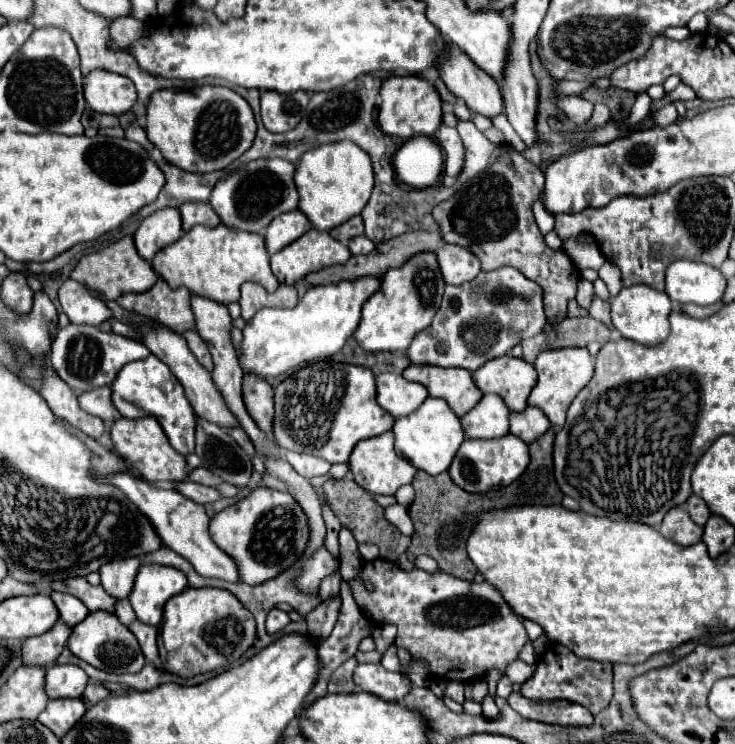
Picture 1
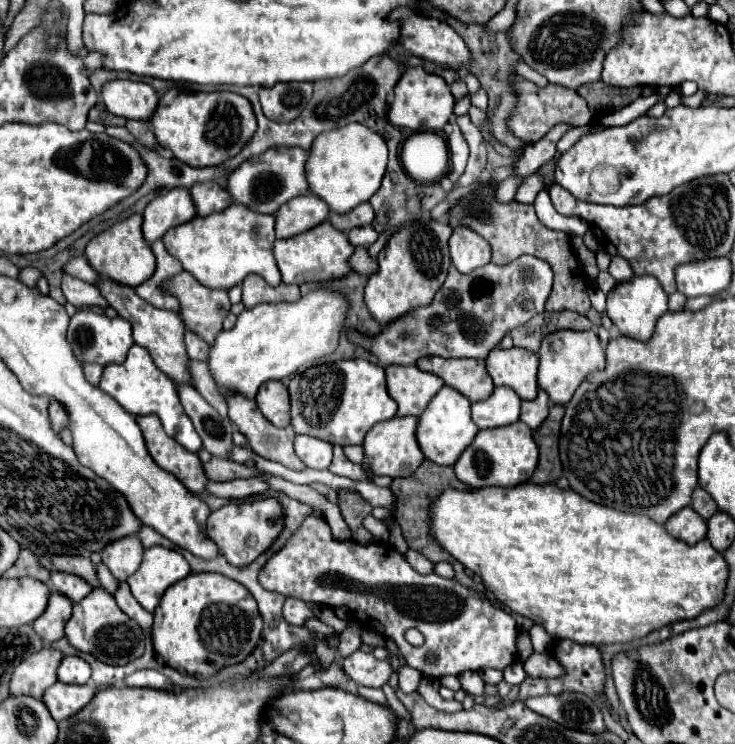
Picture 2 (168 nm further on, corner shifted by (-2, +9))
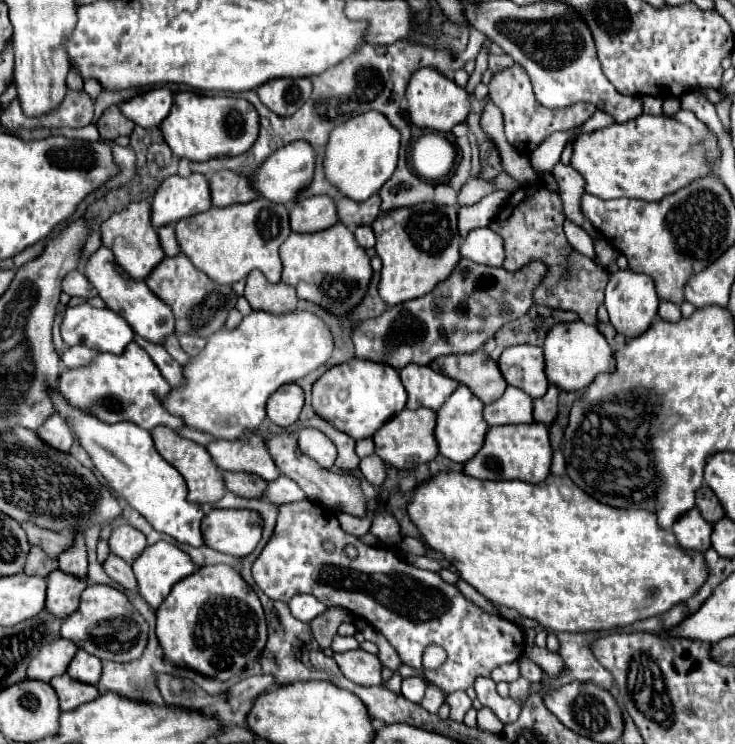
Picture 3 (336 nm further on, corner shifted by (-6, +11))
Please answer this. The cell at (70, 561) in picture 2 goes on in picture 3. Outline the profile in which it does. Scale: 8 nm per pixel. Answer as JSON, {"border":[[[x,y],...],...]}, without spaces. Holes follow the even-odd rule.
{"border":[[[24,523],[22,527],[24,527],[26,535],[28,535],[30,545],[42,547],[42,551],[44,551],[46,555],[50,555],[52,559],[58,559],[60,553],[64,553],[66,549],[72,547],[72,539],[66,537],[66,535],[52,533],[52,531],[48,531],[48,529],[40,529],[40,527],[28,525],[28,523]]]}

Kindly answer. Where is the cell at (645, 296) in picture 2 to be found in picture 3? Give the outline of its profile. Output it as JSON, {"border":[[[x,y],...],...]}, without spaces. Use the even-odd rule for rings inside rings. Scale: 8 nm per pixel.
{"border":[[[630,269],[628,271],[616,271],[616,273],[610,275],[610,281],[606,285],[606,301],[604,301],[604,305],[608,309],[610,323],[626,339],[642,335],[652,325],[652,321],[658,315],[658,303],[660,303],[660,297],[658,297],[650,277],[634,273]]]}

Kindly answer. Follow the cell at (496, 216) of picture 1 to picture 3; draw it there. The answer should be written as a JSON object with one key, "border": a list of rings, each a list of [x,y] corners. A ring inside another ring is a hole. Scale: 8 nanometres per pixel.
{"border":[[[544,185],[522,187],[506,201],[498,217],[488,225],[504,239],[504,267],[508,271],[520,269],[532,259],[540,259],[548,265],[548,275],[544,283],[534,291],[534,303],[546,305],[552,309],[574,311],[578,317],[590,325],[596,323],[596,309],[604,303],[604,289],[608,283],[606,267],[594,263],[582,253],[574,251],[568,243],[562,223],[566,215],[562,211],[562,201],[556,193],[548,191]]]}

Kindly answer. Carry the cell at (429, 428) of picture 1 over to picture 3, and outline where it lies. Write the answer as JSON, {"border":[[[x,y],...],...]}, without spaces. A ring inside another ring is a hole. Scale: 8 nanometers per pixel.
{"border":[[[460,385],[446,401],[444,405],[436,411],[436,427],[434,427],[434,437],[438,443],[438,451],[456,461],[456,463],[464,463],[470,457],[476,455],[476,451],[482,447],[484,443],[484,435],[488,431],[488,423],[482,417],[482,407],[484,403],[466,387]]]}

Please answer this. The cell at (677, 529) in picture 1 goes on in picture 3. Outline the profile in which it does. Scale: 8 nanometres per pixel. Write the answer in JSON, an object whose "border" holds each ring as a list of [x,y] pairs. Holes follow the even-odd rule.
{"border":[[[690,509],[684,513],[674,525],[672,533],[678,539],[678,545],[682,549],[694,549],[694,551],[706,551],[710,547],[710,533],[712,525],[704,521],[704,517],[698,513],[698,509]]]}

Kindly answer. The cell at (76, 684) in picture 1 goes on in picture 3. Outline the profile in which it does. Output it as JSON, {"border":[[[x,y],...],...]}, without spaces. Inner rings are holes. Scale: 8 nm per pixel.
{"border":[[[78,649],[76,657],[68,665],[68,675],[74,677],[74,679],[78,679],[78,681],[96,683],[100,679],[100,669],[102,669],[100,661],[94,655]]]}

